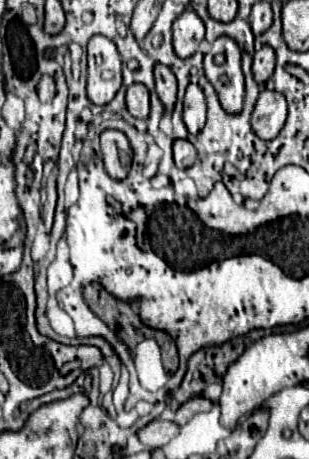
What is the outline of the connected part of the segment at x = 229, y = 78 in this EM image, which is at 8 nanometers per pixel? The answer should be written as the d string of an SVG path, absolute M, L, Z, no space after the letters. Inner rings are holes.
M219 36L213 42L211 52L205 54L205 76L219 94L221 106L227 112L241 112L245 82L241 72L241 50L233 38ZM219 52L225 54L223 66L217 66L213 60L213 56Z

